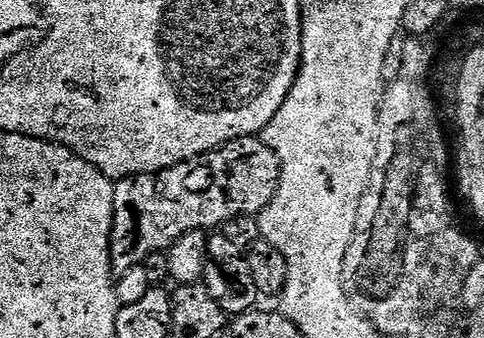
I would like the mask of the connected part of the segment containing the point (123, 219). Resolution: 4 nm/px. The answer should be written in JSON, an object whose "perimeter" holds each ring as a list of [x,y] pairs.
{"perimeter":[[[259,136],[240,137],[237,141],[206,153],[195,161],[184,161],[157,173],[143,173],[123,177],[115,182],[114,223],[112,224],[112,267],[117,274],[128,273],[155,253],[163,254],[186,231],[212,231],[215,225],[224,225],[235,217],[258,215],[272,202],[280,182],[278,155]]]}

